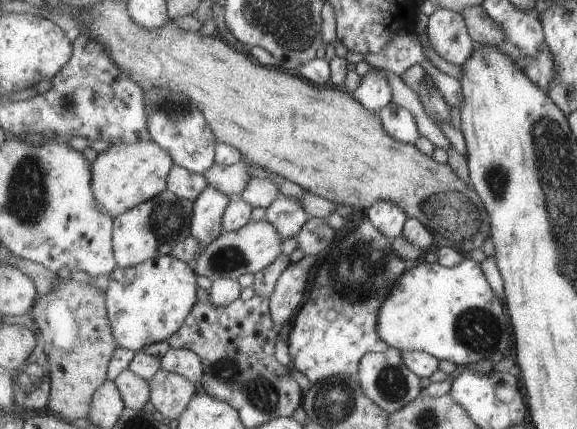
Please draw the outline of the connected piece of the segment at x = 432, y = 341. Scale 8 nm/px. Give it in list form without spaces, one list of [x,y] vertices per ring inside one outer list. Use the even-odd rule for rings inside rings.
[[[464,260],[454,267],[442,264],[428,264],[424,262],[410,267],[398,280],[396,288],[386,298],[378,322],[378,333],[390,347],[403,352],[422,351],[436,356],[440,360],[448,360],[456,366],[472,365],[481,360],[489,360],[494,352],[506,352],[510,346],[512,334],[494,334],[510,330],[510,320],[504,316],[504,304],[496,298],[494,290],[490,288],[487,275],[483,267],[476,260]]]

